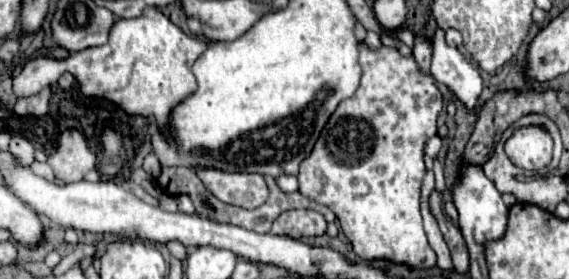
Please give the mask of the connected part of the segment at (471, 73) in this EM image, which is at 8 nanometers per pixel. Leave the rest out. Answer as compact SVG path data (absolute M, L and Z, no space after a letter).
M444 30L434 34L434 58L432 58L432 76L436 82L446 84L454 92L456 100L472 112L478 104L482 92L482 78L474 64L470 64L458 48L448 46L444 40Z

